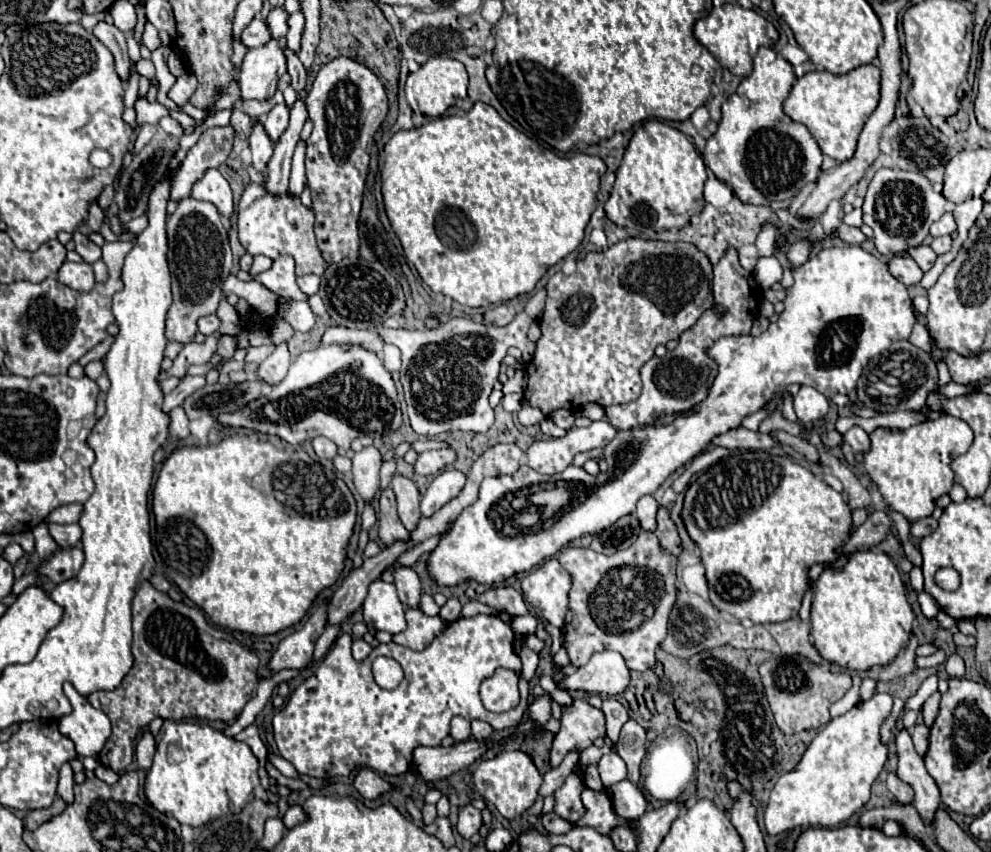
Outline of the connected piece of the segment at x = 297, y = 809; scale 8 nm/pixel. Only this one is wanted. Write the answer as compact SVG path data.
M291 806L291 808L285 812L283 822L285 822L285 826L287 826L287 828L293 828L293 826L297 826L297 824L305 822L307 818L309 818L309 816L307 816L307 812L305 812L301 806Z

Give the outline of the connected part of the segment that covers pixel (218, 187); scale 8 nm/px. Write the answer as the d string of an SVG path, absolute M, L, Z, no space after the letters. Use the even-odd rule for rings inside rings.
M209 168L205 170L205 174L195 182L191 196L195 200L207 200L213 202L217 206L217 210L223 216L231 216L233 214L233 196L231 196L231 188L227 184L227 180L219 174L217 168Z

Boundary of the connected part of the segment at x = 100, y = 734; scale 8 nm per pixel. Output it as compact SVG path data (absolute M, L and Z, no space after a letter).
M65 682L63 690L73 706L73 712L59 718L59 732L71 738L79 756L97 756L111 734L109 716L103 710L93 708L71 682Z

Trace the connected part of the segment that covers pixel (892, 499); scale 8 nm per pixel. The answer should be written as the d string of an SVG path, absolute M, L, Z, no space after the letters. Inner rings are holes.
M943 414L935 420L915 424L905 432L877 428L869 434L869 438L871 448L865 452L863 466L877 484L883 500L911 522L931 516L935 508L933 500L937 496L949 494L953 486L953 470L949 468L949 462L969 450L973 432L965 420Z

